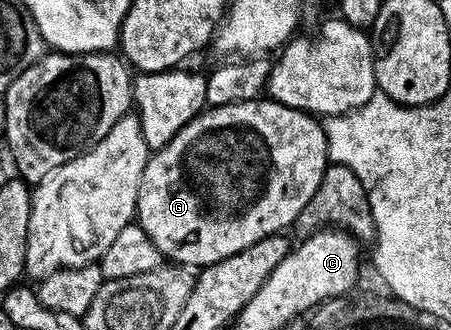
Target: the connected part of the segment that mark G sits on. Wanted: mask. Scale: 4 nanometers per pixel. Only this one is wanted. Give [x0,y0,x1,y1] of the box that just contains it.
[135,98,328,266]

